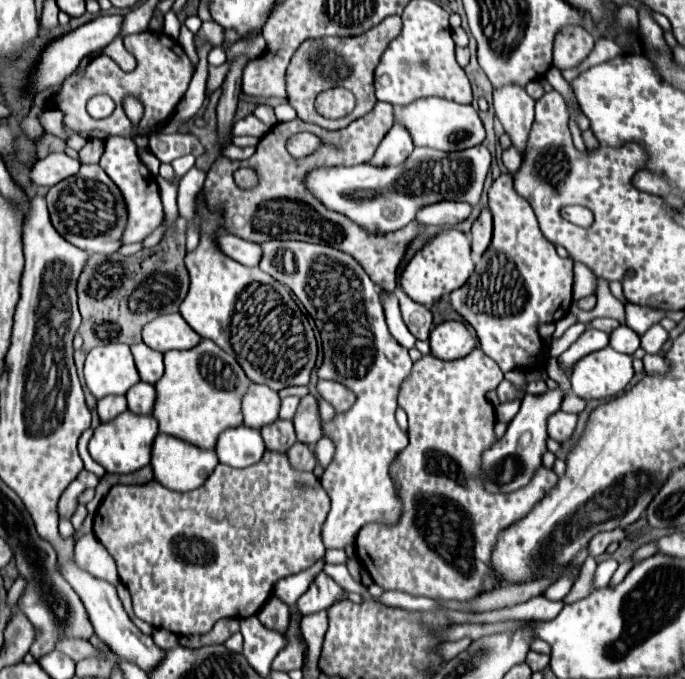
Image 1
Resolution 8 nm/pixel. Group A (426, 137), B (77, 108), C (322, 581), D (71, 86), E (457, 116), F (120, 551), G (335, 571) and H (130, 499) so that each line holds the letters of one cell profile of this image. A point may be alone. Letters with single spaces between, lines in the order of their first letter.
A E
B D
C
F H
G

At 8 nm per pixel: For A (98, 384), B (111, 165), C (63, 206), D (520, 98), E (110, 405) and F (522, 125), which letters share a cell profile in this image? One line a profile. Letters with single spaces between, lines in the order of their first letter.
A
B
C
D F
E

